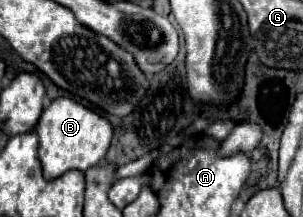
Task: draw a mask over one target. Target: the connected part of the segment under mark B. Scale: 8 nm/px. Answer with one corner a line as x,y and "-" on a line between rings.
58,97
56,101
52,101
40,115
34,131
38,133
38,159
46,181
54,181
72,169
84,173
90,167
98,165
106,155
112,139
112,125
98,113
78,105
70,97

